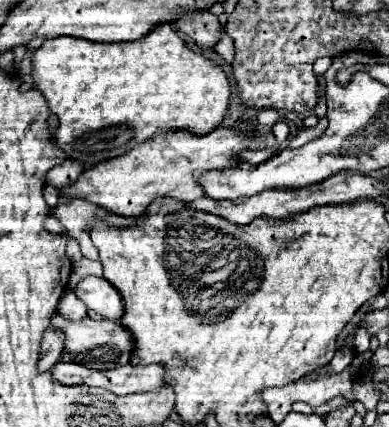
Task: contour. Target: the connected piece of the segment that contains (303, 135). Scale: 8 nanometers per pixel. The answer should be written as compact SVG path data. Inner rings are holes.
M322 118L314 128L306 128L306 130L300 130L292 140L290 140L290 148L298 148L298 146L304 146L306 142L312 142L314 138L320 138L324 134L328 126L328 118Z

